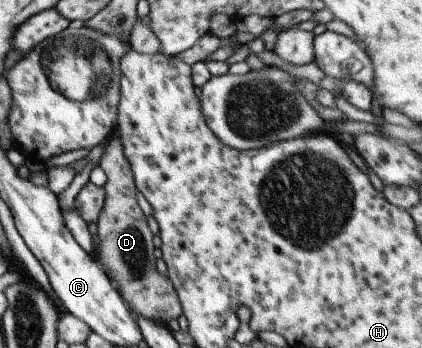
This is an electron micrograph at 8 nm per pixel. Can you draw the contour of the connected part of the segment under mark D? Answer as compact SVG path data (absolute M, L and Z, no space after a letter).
M113 133L113 138L108 139L106 145L97 164L107 176L107 183L104 185L106 199L96 222L99 243L95 246L92 257L119 291L132 314L167 326L172 319L178 319L182 315L180 300L168 277L161 275L156 269L154 235L137 204L134 176L124 155L119 135Z

